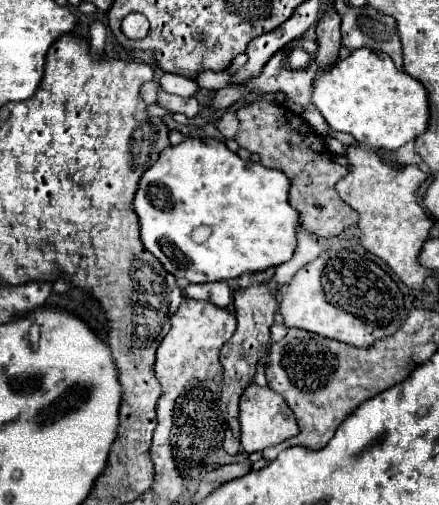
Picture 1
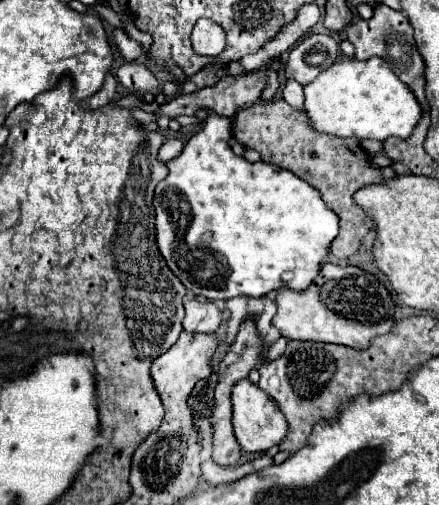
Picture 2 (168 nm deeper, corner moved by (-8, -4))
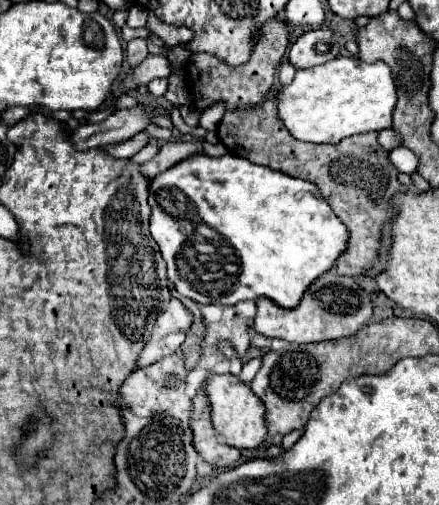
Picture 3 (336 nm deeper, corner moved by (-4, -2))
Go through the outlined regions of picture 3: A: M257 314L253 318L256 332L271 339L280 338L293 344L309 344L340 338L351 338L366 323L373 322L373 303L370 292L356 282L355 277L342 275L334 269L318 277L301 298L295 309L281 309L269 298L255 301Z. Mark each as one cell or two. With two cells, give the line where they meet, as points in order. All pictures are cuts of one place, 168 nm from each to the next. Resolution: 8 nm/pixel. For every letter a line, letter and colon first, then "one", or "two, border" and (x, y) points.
A: one

